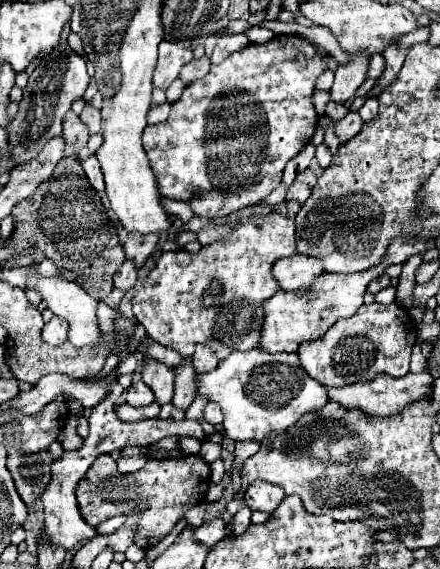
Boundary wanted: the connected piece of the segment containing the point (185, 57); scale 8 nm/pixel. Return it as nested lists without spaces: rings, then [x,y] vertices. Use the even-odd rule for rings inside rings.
[[[161,41],[159,43],[159,59],[157,59],[155,75],[153,75],[153,87],[167,89],[173,83],[173,79],[179,75],[181,67],[185,63],[189,63],[191,59],[193,59],[191,49],[177,47],[169,41]]]

